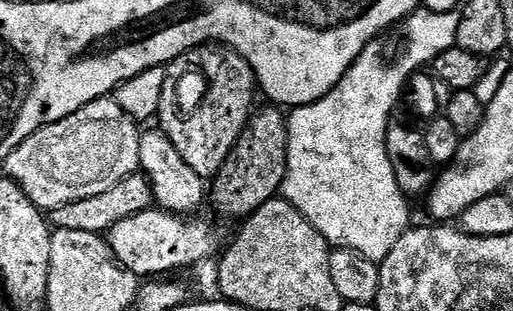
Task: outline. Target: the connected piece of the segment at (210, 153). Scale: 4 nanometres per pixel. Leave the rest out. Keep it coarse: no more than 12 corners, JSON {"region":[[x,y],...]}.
{"region":[[220,47],[205,59],[220,81],[180,110],[167,66],[160,132],[205,179],[222,171],[254,112],[256,77]]}

